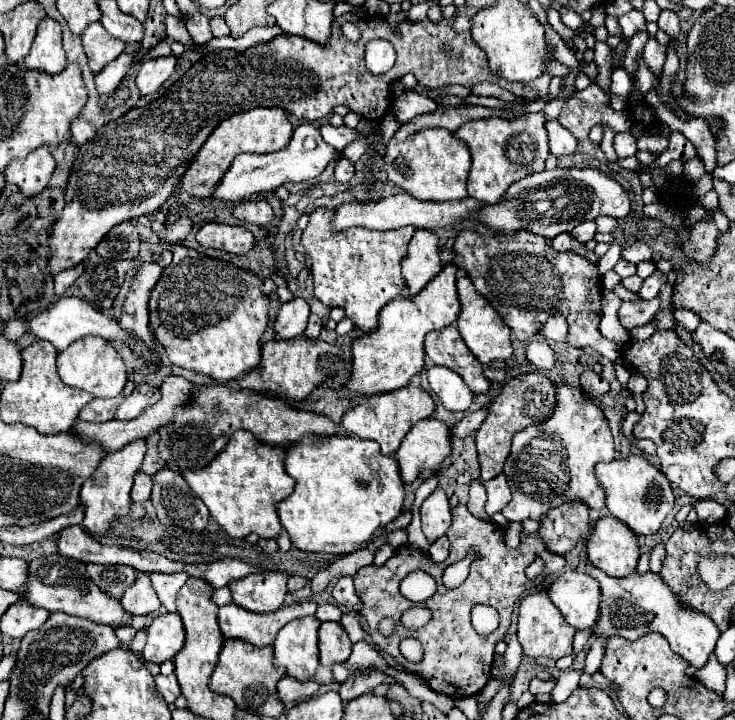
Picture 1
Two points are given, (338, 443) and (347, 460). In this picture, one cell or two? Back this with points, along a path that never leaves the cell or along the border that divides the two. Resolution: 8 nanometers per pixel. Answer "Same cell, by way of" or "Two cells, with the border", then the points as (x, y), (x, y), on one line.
Same cell, by way of (341, 452)

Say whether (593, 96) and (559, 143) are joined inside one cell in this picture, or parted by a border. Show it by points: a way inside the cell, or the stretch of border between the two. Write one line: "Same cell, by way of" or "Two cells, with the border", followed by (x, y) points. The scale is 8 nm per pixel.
Two cells, with the border (558, 120), (560, 122), (560, 125), (562, 125), (562, 127), (565, 127), (570, 133), (572, 133), (572, 135), (576, 137), (576, 139), (579, 142)

